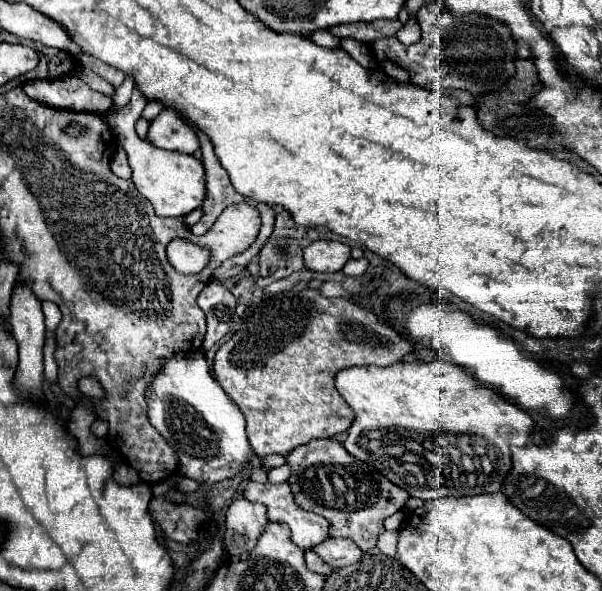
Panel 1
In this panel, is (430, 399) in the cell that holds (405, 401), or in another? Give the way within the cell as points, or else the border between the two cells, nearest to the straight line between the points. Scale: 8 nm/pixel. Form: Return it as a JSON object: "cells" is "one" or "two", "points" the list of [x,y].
{"cells":"one","points":[[418,401]]}

